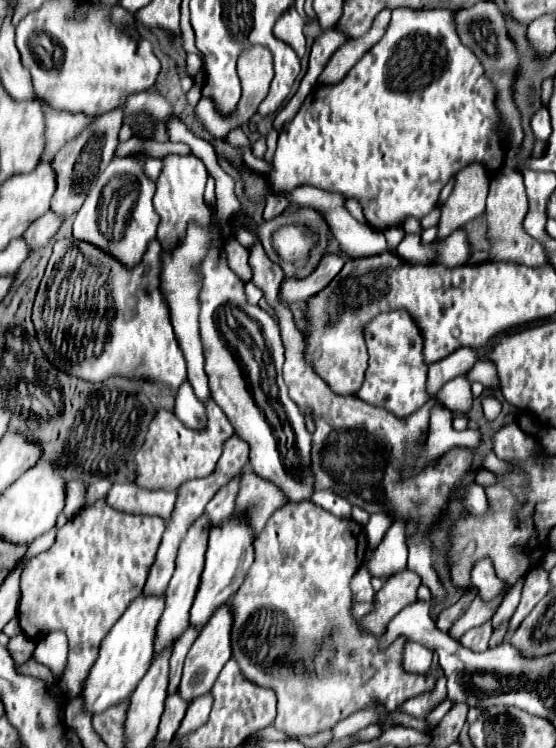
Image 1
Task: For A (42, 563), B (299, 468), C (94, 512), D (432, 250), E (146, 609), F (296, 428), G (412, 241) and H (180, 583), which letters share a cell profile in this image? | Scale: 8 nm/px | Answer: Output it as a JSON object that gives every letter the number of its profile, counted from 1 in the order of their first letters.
{"A":1,"B":2,"C":1,"D":3,"E":4,"F":2,"G":3,"H":5}

